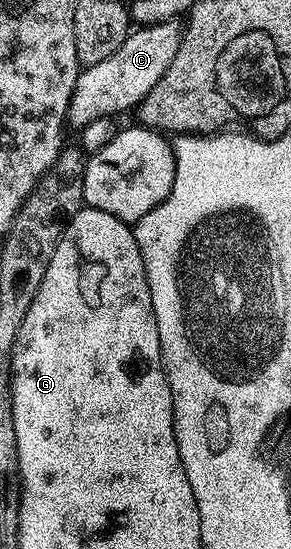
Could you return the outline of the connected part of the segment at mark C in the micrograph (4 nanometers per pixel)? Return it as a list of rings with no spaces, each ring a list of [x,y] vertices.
[[[174,20],[136,28],[127,34],[125,43],[121,43],[121,47],[117,47],[109,59],[101,59],[101,63],[86,66],[79,74],[70,103],[70,124],[82,127],[93,119],[115,117],[126,109],[134,110],[142,105],[145,95],[157,87],[177,55],[184,34],[179,25],[180,22]]]

